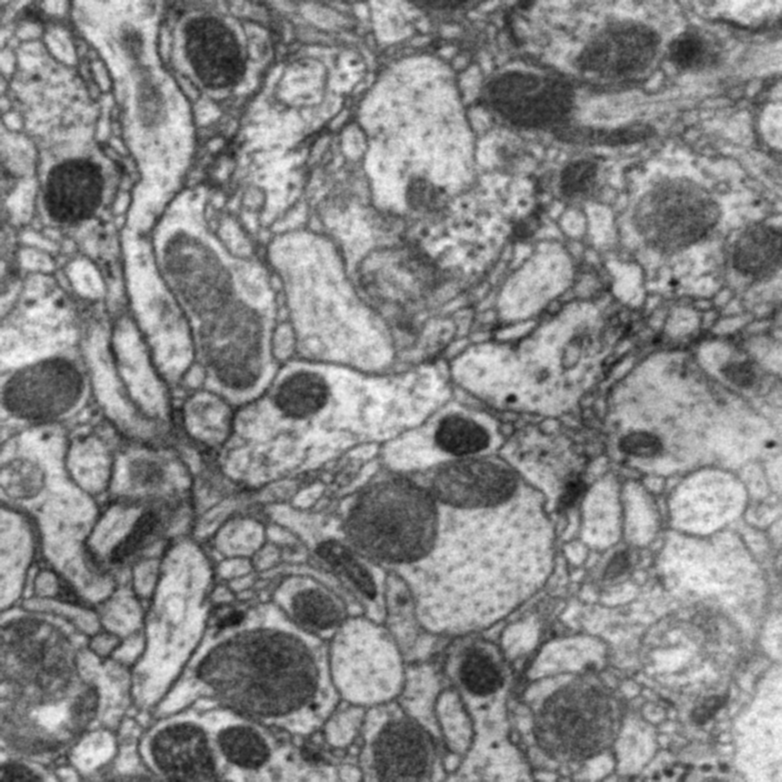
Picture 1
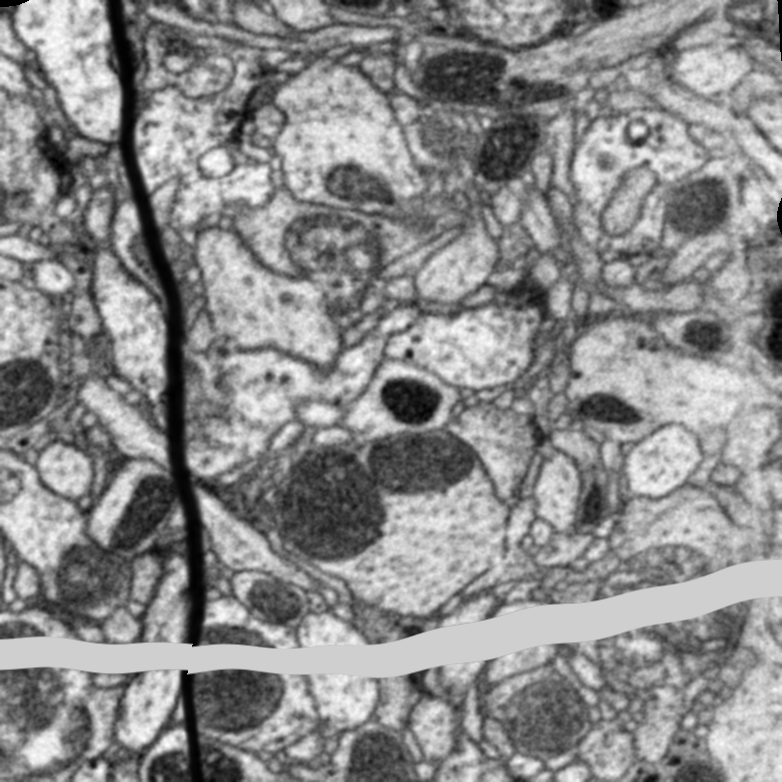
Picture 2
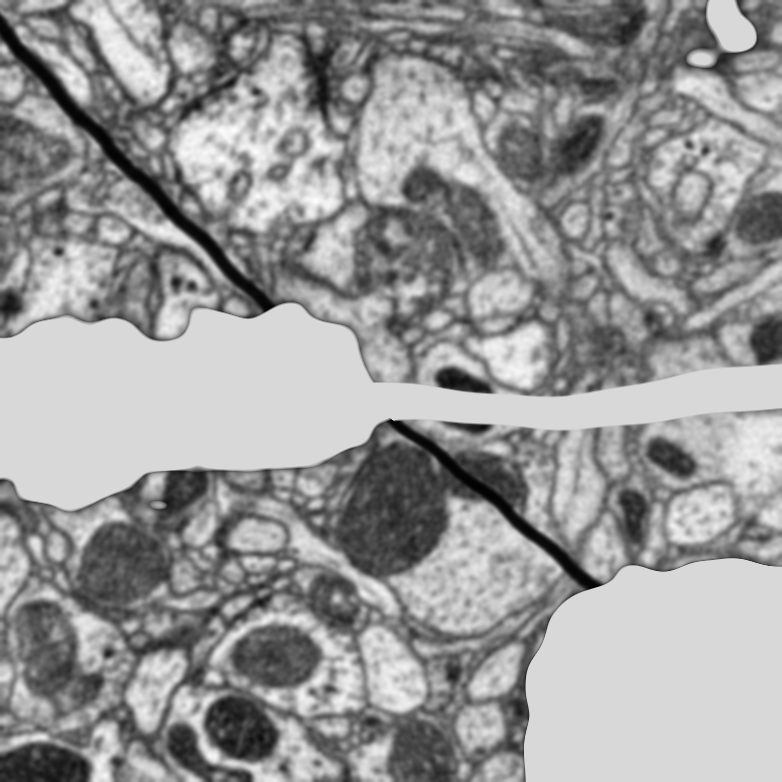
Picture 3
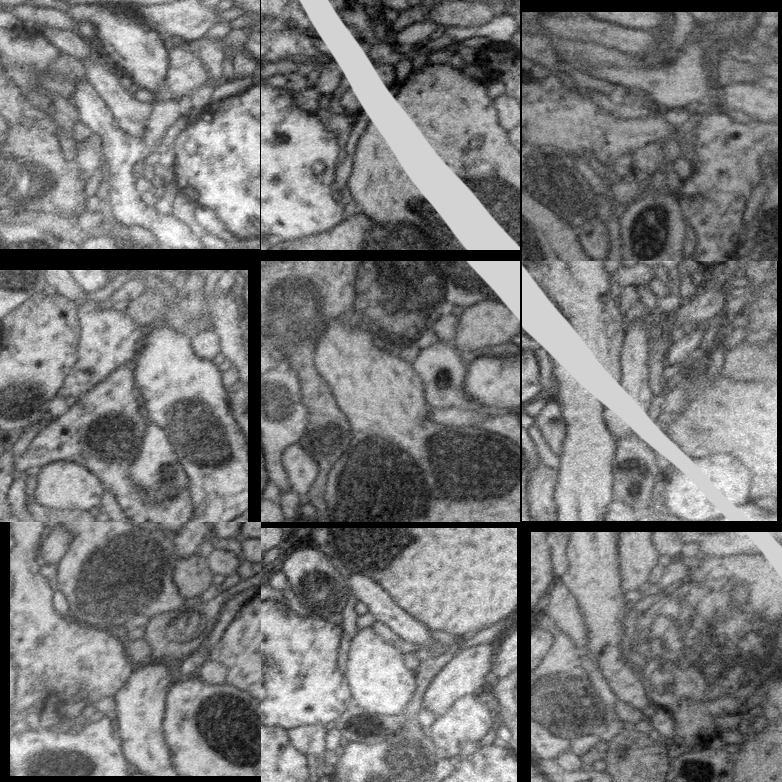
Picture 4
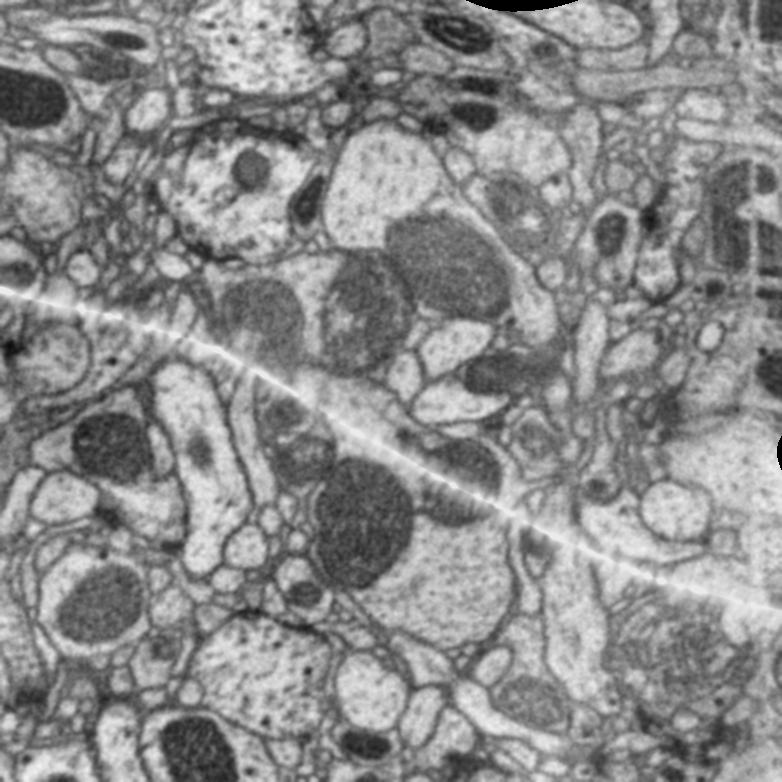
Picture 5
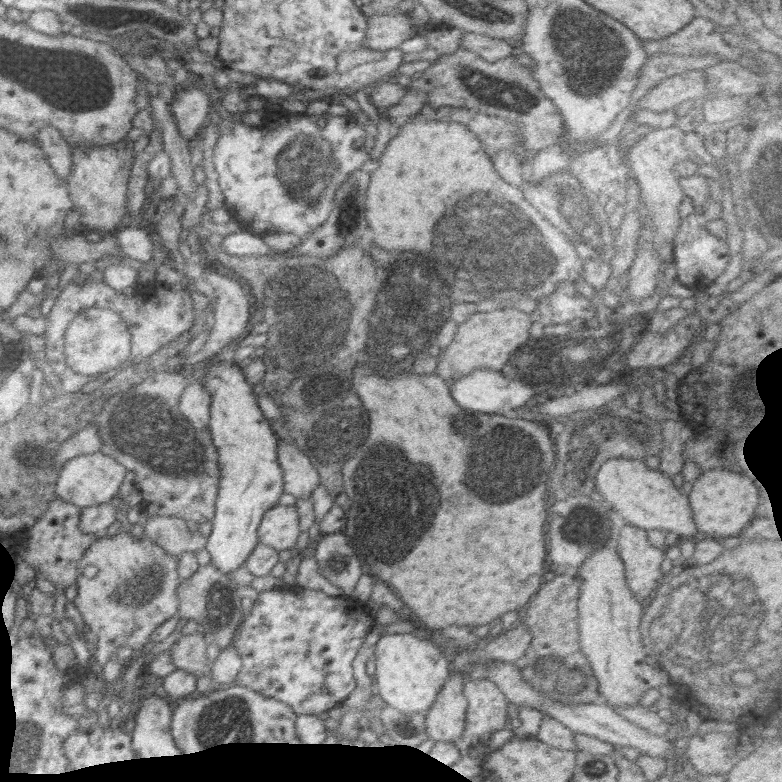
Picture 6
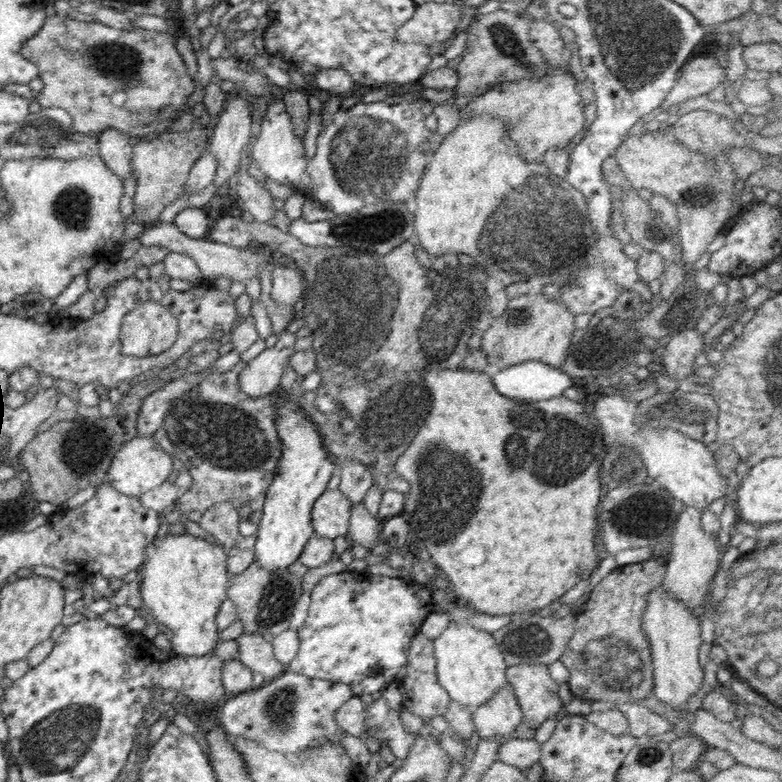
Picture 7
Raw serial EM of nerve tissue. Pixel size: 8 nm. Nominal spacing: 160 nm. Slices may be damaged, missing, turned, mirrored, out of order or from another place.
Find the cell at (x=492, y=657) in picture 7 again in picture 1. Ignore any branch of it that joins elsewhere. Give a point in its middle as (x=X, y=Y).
(x=367, y=668)

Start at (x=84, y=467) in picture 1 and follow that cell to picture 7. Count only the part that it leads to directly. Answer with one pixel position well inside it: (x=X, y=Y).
(x=140, y=465)

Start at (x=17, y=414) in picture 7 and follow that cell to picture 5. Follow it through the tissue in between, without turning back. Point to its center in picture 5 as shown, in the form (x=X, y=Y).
(x=59, y=358)

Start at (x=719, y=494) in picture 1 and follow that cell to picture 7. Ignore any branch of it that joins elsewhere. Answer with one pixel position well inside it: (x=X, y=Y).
(x=775, y=489)

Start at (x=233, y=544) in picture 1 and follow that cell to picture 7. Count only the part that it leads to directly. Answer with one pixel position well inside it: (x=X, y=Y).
(x=331, y=512)

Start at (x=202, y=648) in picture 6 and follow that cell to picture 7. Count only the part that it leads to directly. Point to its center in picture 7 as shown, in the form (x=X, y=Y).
(x=256, y=654)

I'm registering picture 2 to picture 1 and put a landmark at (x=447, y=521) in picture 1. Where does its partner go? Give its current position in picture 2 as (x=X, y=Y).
(x=395, y=505)

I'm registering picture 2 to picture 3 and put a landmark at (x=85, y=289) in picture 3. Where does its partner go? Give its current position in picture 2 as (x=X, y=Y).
(x=41, y=335)

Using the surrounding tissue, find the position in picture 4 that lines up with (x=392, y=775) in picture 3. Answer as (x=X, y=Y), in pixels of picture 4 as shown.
(x=375, y=774)

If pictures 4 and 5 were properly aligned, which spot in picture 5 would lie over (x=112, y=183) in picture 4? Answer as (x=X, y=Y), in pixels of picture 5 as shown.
(x=82, y=203)

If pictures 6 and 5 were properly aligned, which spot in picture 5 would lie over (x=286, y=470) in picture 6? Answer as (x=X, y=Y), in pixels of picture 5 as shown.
(x=257, y=495)

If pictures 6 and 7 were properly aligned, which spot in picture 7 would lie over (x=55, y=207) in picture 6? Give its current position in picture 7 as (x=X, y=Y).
(x=103, y=191)

